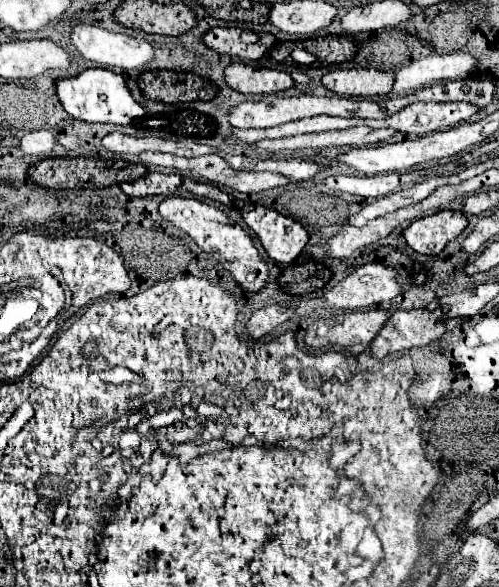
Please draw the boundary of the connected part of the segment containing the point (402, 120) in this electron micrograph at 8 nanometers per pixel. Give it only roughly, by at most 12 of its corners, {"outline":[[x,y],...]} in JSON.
{"outline":[[412,103],[372,127],[422,137],[468,121],[470,103]]}

